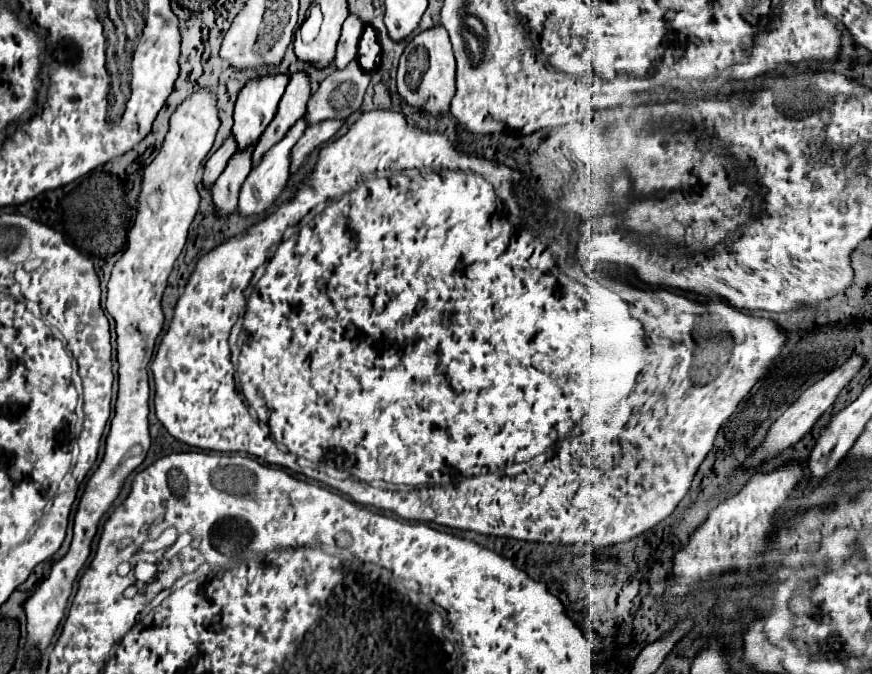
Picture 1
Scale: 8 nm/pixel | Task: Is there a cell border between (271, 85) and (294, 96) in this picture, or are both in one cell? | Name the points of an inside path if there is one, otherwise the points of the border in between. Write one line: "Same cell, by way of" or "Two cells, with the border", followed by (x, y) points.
Two cells, with the border (255, 145), (261, 139), (267, 126), (272, 123), (290, 77)

